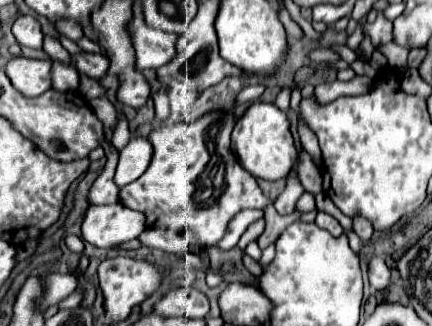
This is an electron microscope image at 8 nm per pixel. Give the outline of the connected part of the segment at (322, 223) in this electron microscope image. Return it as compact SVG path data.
M318 211L318 217L316 217L316 225L320 227L320 229L326 229L326 231L330 231L332 235L342 235L344 233L344 229L342 229L342 225L332 217L332 215L328 215L328 213L322 213L322 211Z

